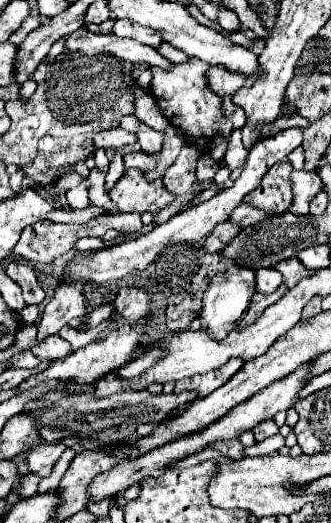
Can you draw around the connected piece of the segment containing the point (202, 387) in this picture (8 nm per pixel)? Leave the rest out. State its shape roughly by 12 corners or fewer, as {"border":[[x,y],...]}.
{"border":[[232,358],[212,372],[178,380],[174,392],[212,394],[226,384],[244,360]]}

